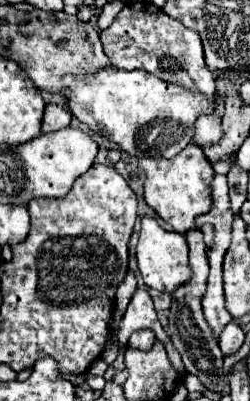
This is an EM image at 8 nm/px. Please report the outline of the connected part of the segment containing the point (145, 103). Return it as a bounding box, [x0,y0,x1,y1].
[62,65,212,157]

